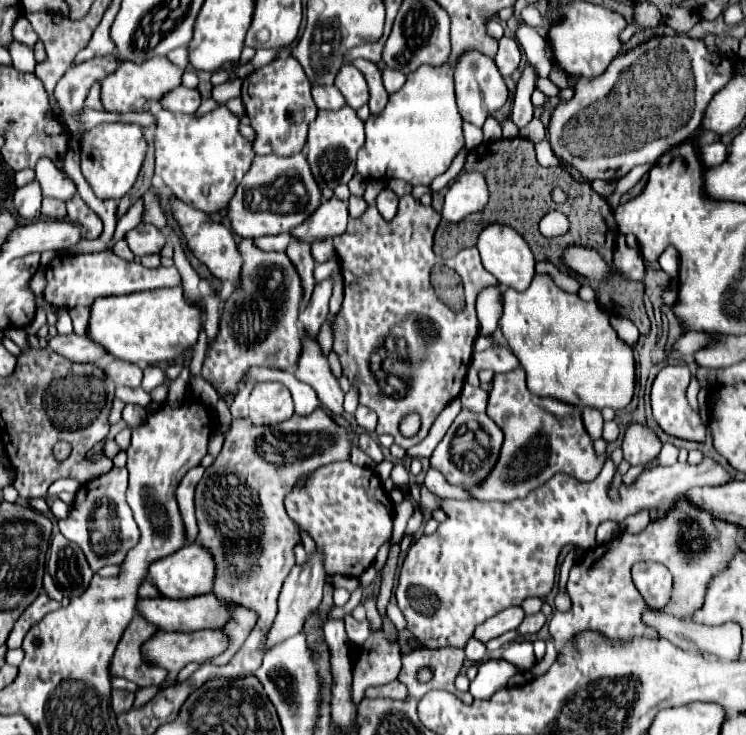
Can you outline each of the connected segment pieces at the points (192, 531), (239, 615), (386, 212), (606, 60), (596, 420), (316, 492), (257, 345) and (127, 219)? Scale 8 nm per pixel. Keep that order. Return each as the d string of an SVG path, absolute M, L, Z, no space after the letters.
M202 465L190 469L190 471L184 475L184 479L180 481L178 491L176 491L178 505L180 505L180 513L182 513L182 521L184 521L186 535L188 535L188 541L186 541L186 543L192 543L194 537L196 537L196 533L198 533L196 519L194 519L194 487L196 487L196 483L200 481L202 473L204 473L204 467L202 467Z
M238 607L238 611L232 611L232 619L228 619L224 627L220 627L220 631L228 631L228 639L232 639L232 643L228 643L228 651L224 651L224 655L218 655L216 659L212 659L212 665L222 667L224 663L230 663L232 655L240 649L240 645L248 637L254 621L256 621L256 615L244 607Z
M384 189L376 199L376 209L380 211L380 215L384 219L392 219L396 215L396 209L398 209L398 195L390 189Z
M584 1L570 3L562 7L562 11L566 19L548 31L548 41L552 45L552 53L558 67L582 77L602 75L606 67L612 63L612 59L620 53L620 47L622 47L620 33L626 27L626 19L616 11L600 5L584 3Z
M586 407L586 409L582 409L580 413L582 413L582 423L584 423L588 435L590 435L592 439L600 439L600 435L602 435L602 425L604 425L600 411Z
M336 461L320 467L302 489L294 489L286 495L286 511L288 515L310 533L316 541L318 549L326 555L324 569L328 575L350 575L360 577L374 561L378 547L390 537L392 531L392 503L384 493L384 487L376 473L368 467L352 465L350 461Z
M242 239L238 245L238 251L244 259L240 283L234 287L232 295L224 301L218 335L208 343L208 359L202 363L202 373L200 373L220 397L236 395L250 367L264 367L266 363L276 365L278 361L278 369L288 371L290 367L296 367L296 359L300 359L302 335L296 323L298 323L298 309L300 309L304 291L300 285L300 275L296 275L296 267L292 267L288 259L278 259L278 255L274 259L274 253L258 249L252 239Z
M139 199L134 205L132 205L127 213L118 219L116 229L110 241L110 245L108 245L108 249L112 249L114 243L118 241L118 239L124 238L125 234L136 227L141 222L141 215L143 210L143 202L142 199Z

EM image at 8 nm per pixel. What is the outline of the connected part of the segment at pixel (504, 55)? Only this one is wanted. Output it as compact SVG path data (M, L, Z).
M502 37L498 42L498 53L496 53L496 67L502 75L510 75L521 60L520 47L516 40Z

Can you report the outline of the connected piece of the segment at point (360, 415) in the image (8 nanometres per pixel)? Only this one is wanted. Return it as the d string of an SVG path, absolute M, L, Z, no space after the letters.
M358 407L356 413L354 413L354 417L356 417L356 423L358 423L366 433L374 433L374 429L376 429L376 415L374 415L372 409L368 409L368 407Z

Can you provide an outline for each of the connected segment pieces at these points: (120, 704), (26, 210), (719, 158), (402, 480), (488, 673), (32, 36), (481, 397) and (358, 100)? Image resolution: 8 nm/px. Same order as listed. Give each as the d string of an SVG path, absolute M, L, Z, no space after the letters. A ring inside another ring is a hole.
M112 689L112 709L114 709L114 713L128 711L128 707L132 707L132 705L134 705L134 695L130 691Z
M32 181L28 185L24 185L22 189L18 189L12 197L14 203L14 211L22 217L22 219L38 219L40 217L40 203L42 203L42 191L38 181Z
M712 143L712 145L702 145L700 147L700 159L704 163L704 167L712 167L712 165L720 165L726 159L726 145L722 143Z
M395 464L390 478L392 479L394 485L403 486L409 489L409 471L401 464Z
M488 659L478 667L476 679L470 683L469 692L474 699L489 699L498 689L506 687L506 681L519 669L504 659Z
M20 17L20 19L16 21L16 25L12 27L12 37L14 37L16 41L28 43L30 47L34 47L34 43L36 43L36 33L34 33L34 29L32 29L32 25L28 23L26 17Z
M464 383L459 395L462 406L476 412L484 412L486 410L488 397L488 392L482 391L480 387L473 387L468 383Z
M342 65L334 85L344 95L346 103L354 109L360 109L368 101L368 85L354 65Z

